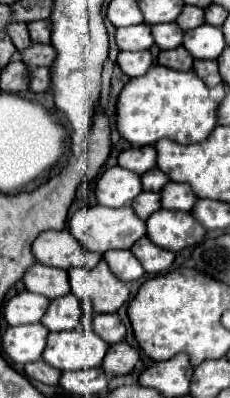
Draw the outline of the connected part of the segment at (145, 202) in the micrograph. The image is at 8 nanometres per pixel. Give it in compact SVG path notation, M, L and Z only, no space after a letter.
M141 192L141 196L137 196L131 202L131 206L141 220L147 220L153 212L161 208L161 194L159 192Z

